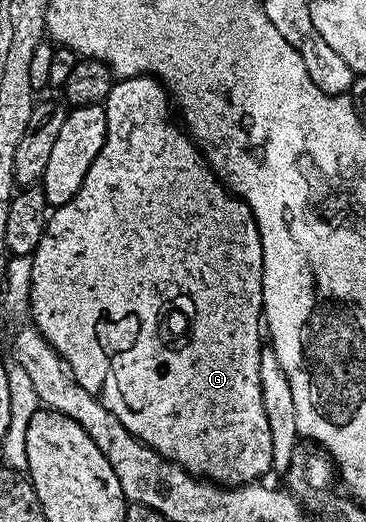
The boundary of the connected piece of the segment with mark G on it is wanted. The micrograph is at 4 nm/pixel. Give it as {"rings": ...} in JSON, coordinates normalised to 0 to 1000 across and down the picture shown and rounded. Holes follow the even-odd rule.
{"rings":[[[355,146],[320,151],[309,159],[301,180],[281,199],[221,199],[189,213],[180,234],[169,234],[169,251],[161,253],[158,264],[148,272],[148,282],[126,318],[126,333],[115,347],[115,358],[134,393],[175,393],[156,406],[150,400],[134,412],[126,441],[104,464],[98,481],[85,489],[87,579],[82,584],[82,613],[93,626],[126,648],[126,655],[137,655],[137,663],[148,663],[148,670],[158,670],[158,678],[194,701],[210,732],[235,747],[246,747],[246,755],[257,755],[262,764],[279,770],[279,778],[290,778],[290,785],[301,785],[301,793],[311,793],[311,801],[322,801],[322,808],[333,808],[333,816],[344,816],[344,824],[355,824],[355,831],[374,835],[393,851],[410,852],[448,879],[473,881],[481,889],[492,889],[511,904],[525,906],[538,916],[566,916],[582,927],[609,927],[615,931],[686,927],[746,902],[740,889],[738,814],[727,805],[727,787],[716,770],[716,739],[708,738],[708,682],[716,665],[710,644],[716,651],[716,600],[721,594],[721,573],[716,571],[716,456],[705,448],[699,420],[678,389],[658,383],[656,377],[634,374],[615,360],[612,351],[593,341],[590,331],[568,316],[555,291],[536,282],[536,270],[514,259],[511,251],[484,232],[484,239],[470,232],[467,213],[473,215],[473,209],[464,205],[464,186],[448,163],[423,146]],[[284,276],[295,284],[317,284],[328,276],[328,291],[287,291],[281,285]]]}

